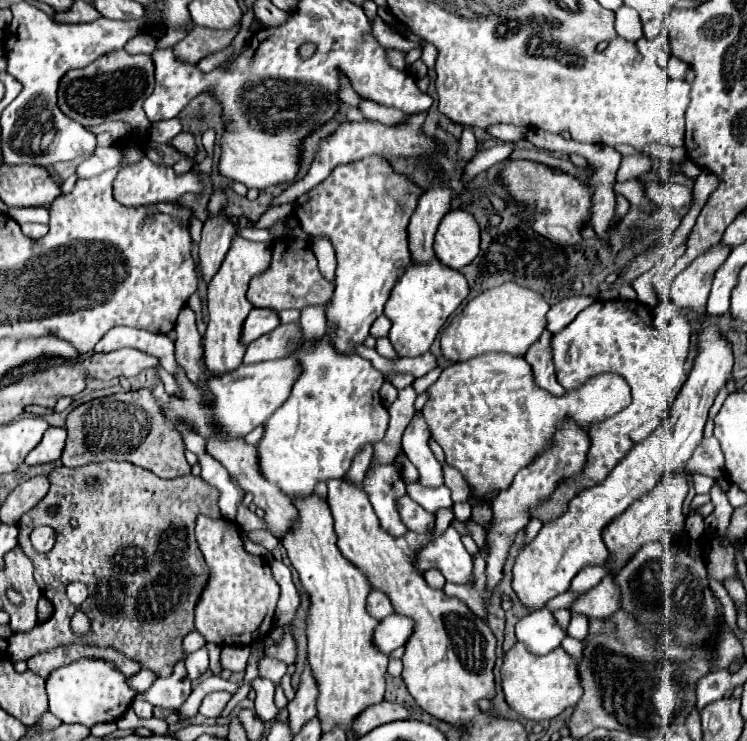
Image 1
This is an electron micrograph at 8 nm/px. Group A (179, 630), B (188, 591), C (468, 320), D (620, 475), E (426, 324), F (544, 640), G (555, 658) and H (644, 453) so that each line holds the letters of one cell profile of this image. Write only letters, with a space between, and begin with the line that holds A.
A B
C
D H
E
F
G

